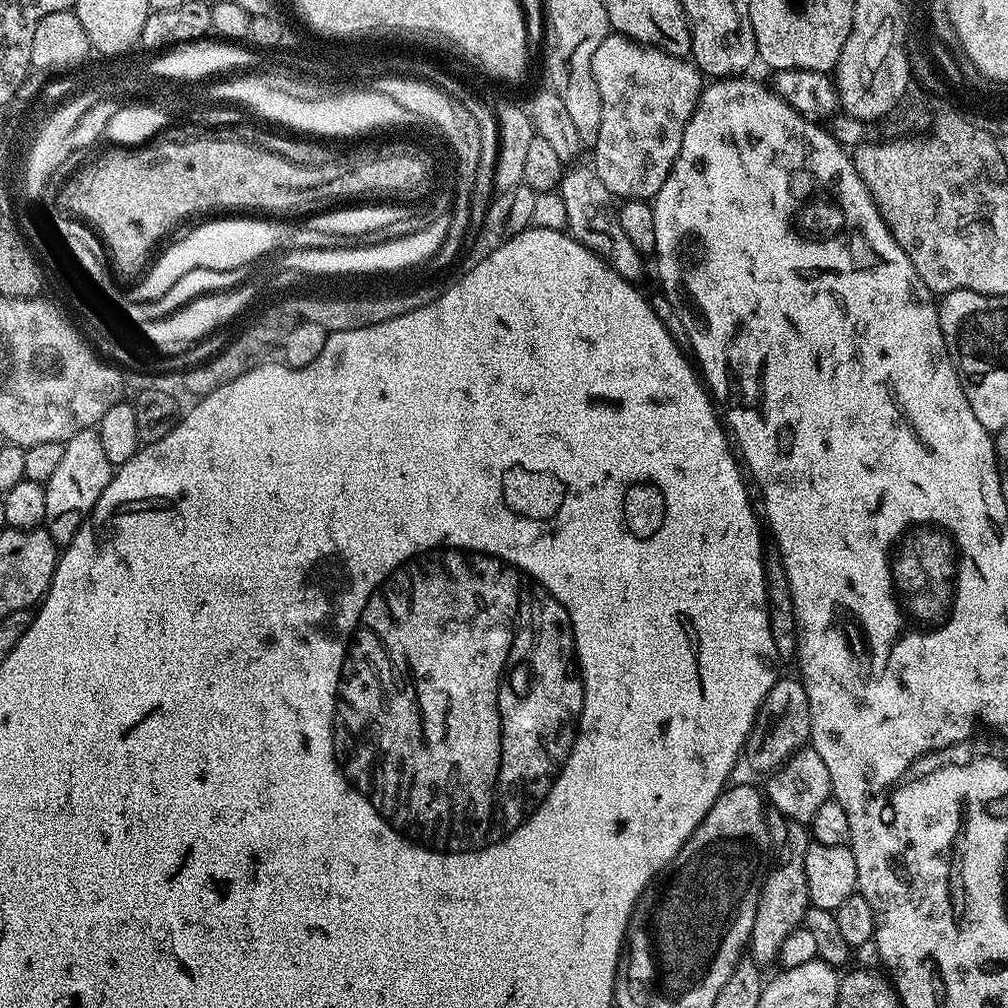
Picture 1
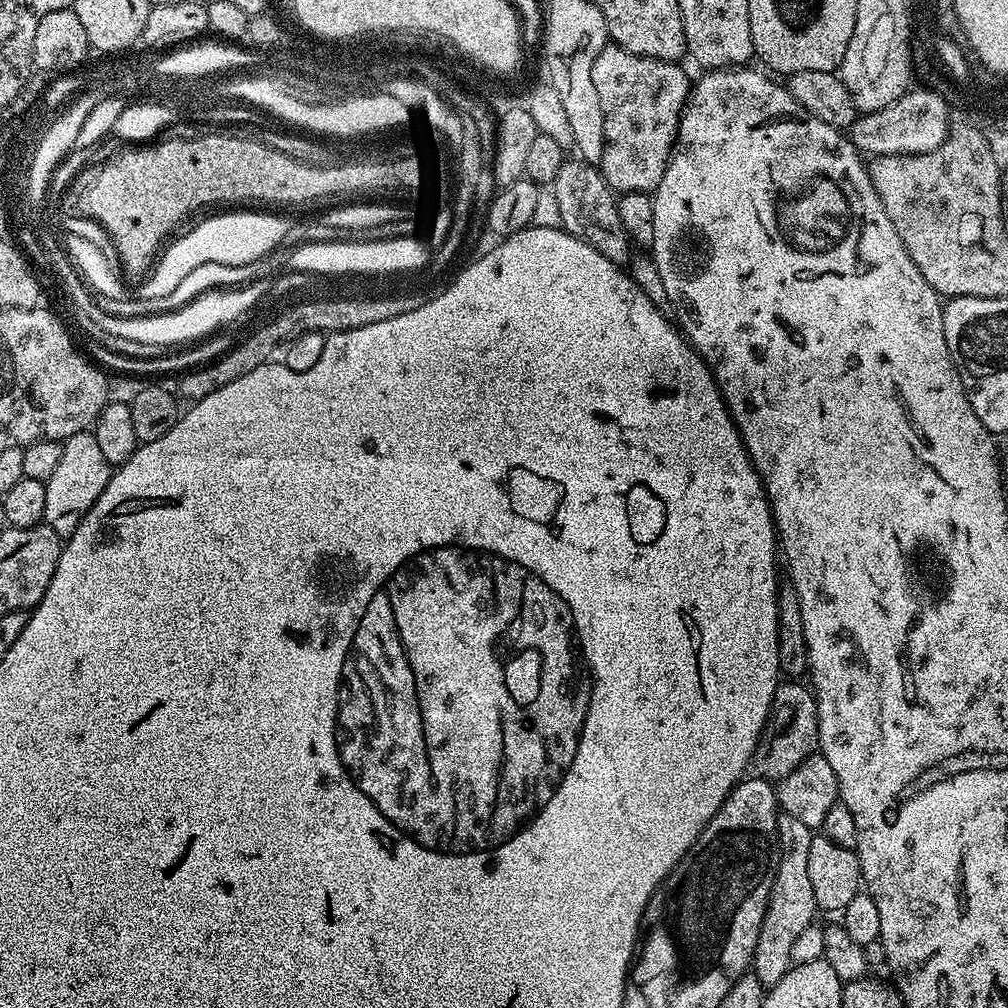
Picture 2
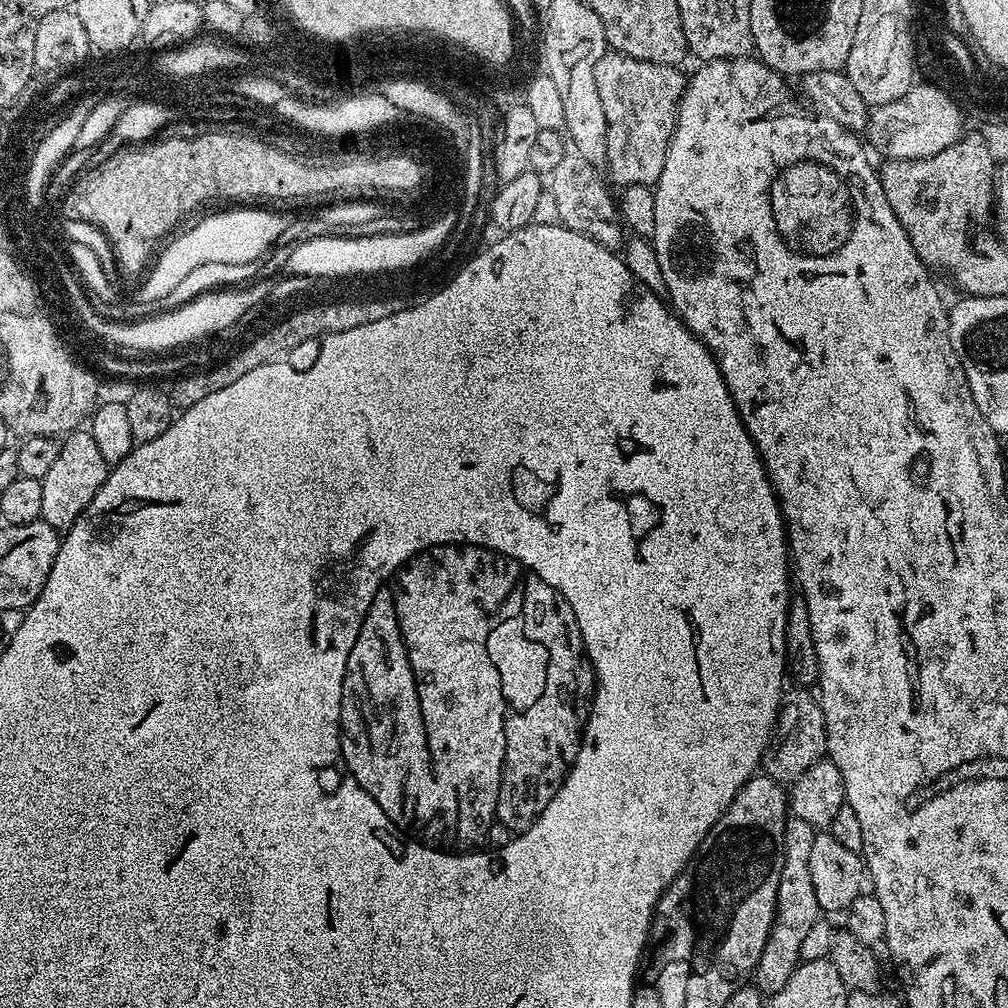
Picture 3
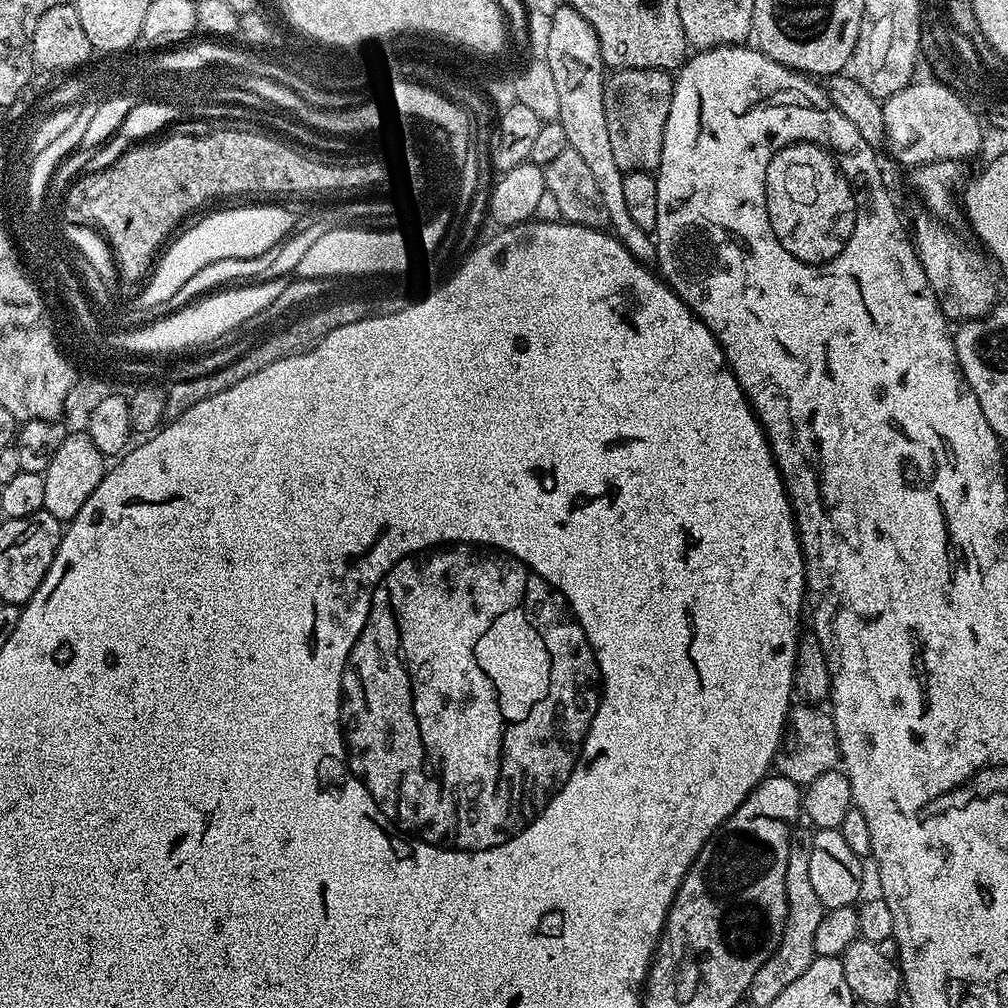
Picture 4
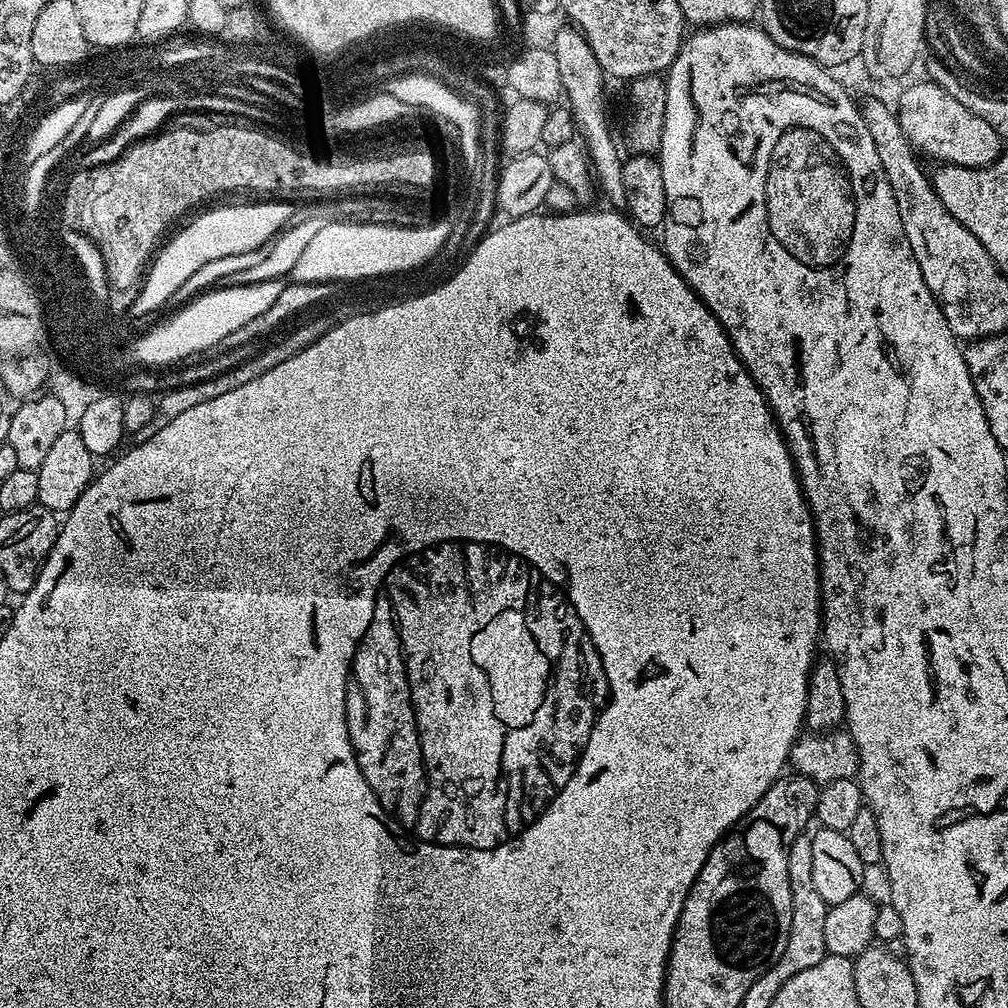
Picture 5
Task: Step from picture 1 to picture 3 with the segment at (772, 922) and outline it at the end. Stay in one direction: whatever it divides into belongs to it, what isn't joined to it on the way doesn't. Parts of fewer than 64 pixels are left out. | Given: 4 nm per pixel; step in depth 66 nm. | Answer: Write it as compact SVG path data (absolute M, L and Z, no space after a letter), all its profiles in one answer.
M789 815L784 822L784 861L782 878L778 878L776 913L754 973L754 983L765 997L773 996L786 986L790 974L794 974L796 965L801 963L800 951L806 933L822 919L818 898L814 898L814 881L810 878L810 849L816 834L817 829L812 828L810 822L802 822L797 816Z

